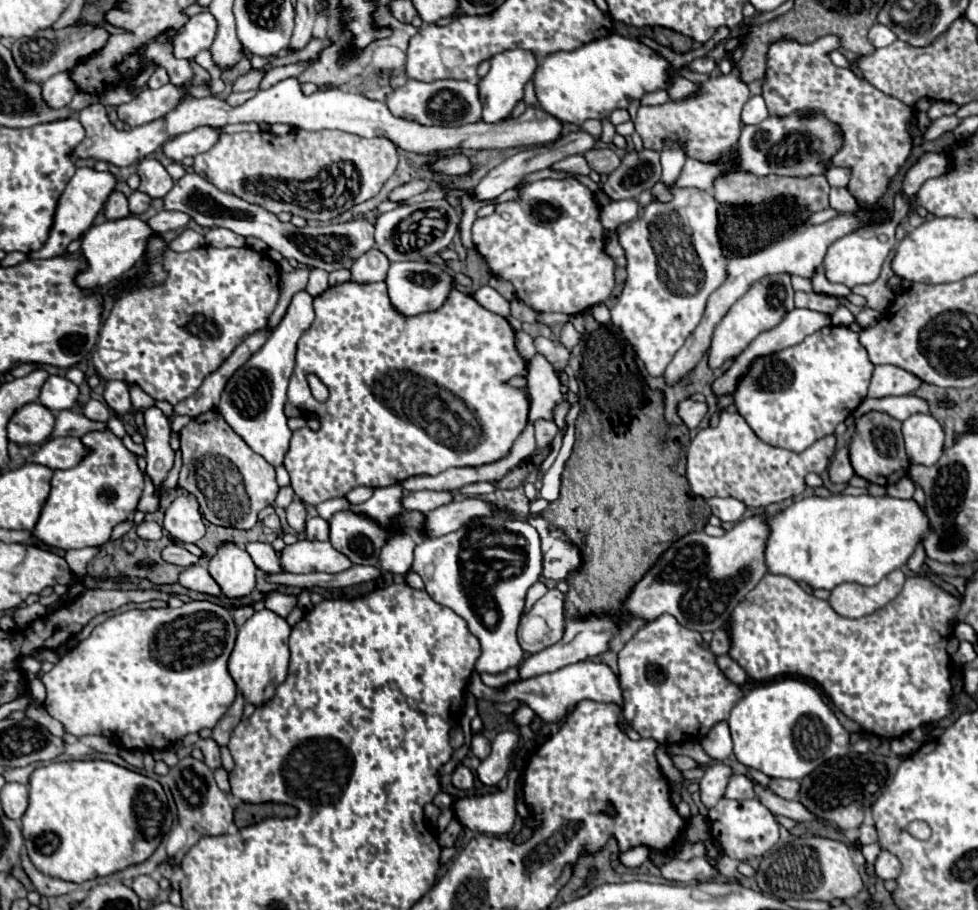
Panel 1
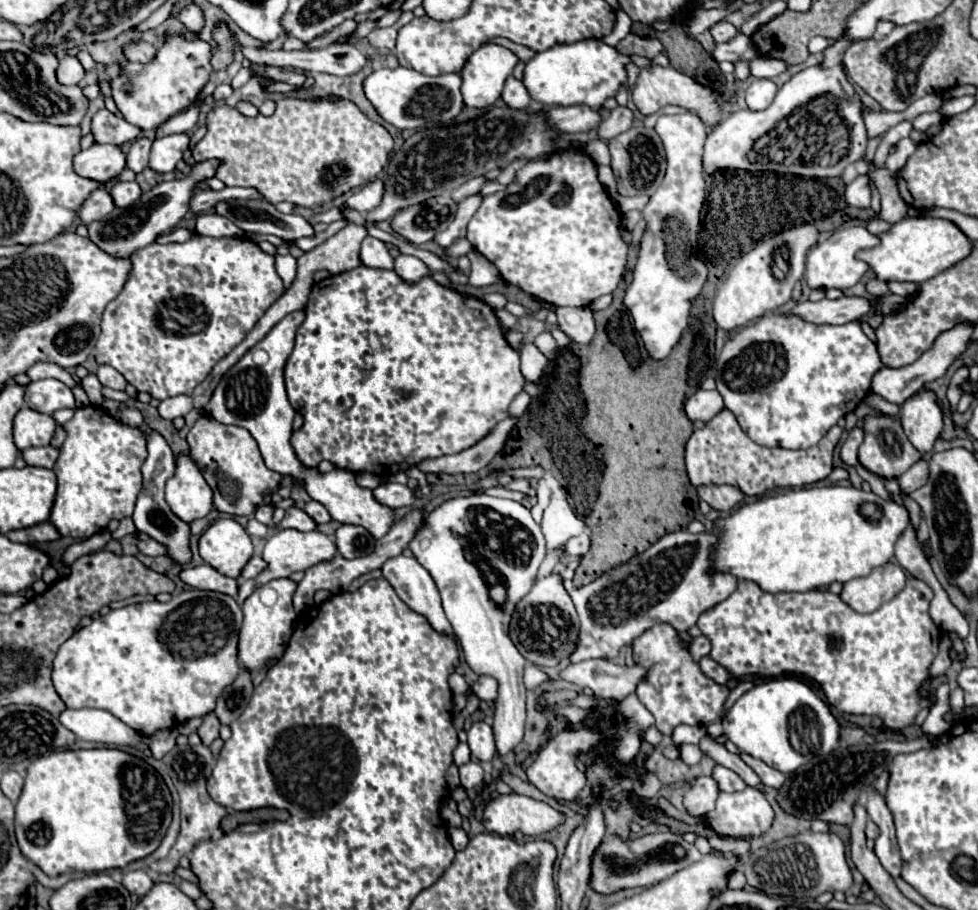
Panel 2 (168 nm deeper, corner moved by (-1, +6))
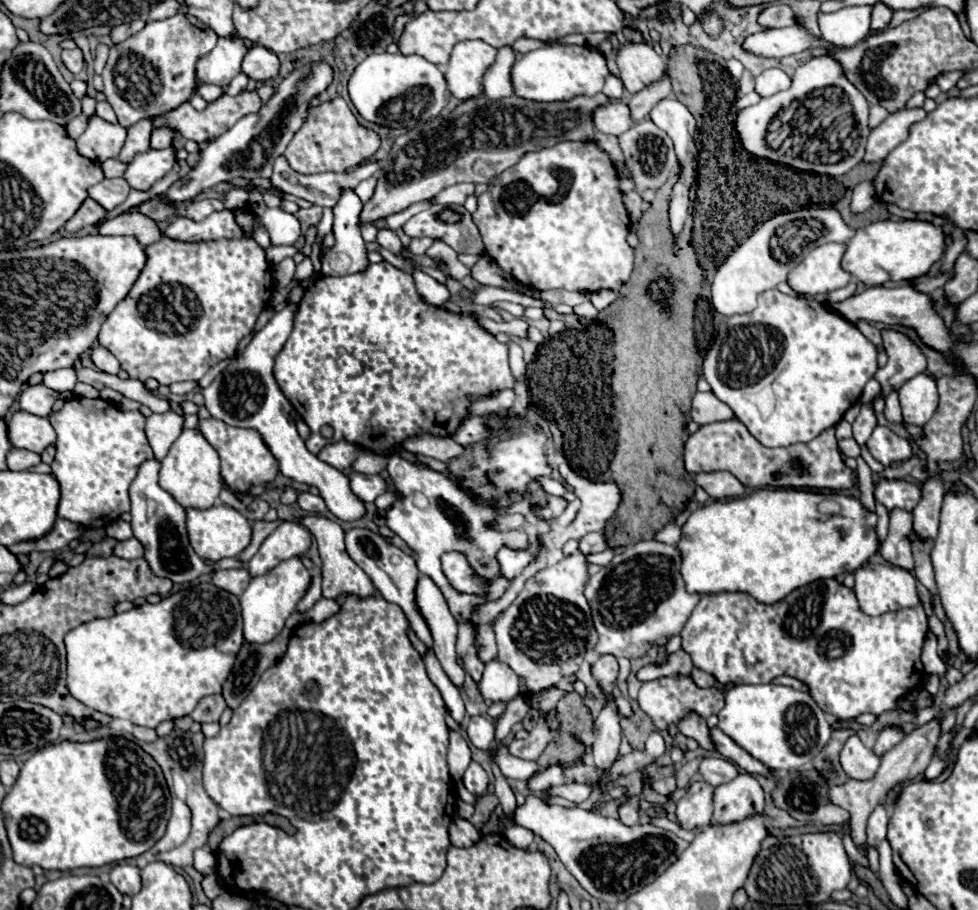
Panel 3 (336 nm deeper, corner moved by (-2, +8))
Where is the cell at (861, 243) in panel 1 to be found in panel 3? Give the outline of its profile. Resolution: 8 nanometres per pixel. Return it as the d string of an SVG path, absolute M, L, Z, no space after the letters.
M828 243L816 247L808 257L788 275L788 283L802 295L830 293L850 283L852 275L842 269L840 261L846 253L846 243Z

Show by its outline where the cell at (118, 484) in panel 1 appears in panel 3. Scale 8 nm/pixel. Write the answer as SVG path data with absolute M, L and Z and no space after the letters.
M72 397L72 401L66 401L58 413L50 415L50 423L58 433L56 457L52 461L52 473L58 479L60 491L62 491L62 497L58 503L58 517L68 519L76 525L82 525L86 529L106 527L108 523L116 521L122 513L128 511L128 505L130 505L128 487L134 481L138 467L148 457L152 457L152 449L144 433L146 419L140 415L140 411L122 413L116 405L102 399Z

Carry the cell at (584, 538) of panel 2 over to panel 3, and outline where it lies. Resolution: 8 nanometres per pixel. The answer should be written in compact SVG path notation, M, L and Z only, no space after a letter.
M588 533L580 539L580 551L582 553L594 553L594 551L604 551L606 541L602 533Z

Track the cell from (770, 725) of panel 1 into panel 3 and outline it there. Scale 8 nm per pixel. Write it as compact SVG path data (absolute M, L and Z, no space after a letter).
M734 685L726 691L726 705L718 713L718 727L752 757L770 769L798 769L810 763L828 743L832 725L816 701L784 685Z

